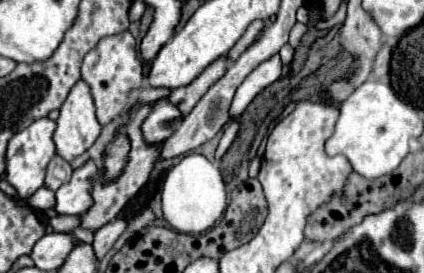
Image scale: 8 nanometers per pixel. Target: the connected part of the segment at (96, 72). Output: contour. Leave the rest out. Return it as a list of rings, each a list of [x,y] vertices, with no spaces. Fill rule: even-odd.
[[[129,30],[103,38],[83,60],[81,78],[91,86],[91,94],[97,106],[97,120],[105,126],[119,114],[123,114],[133,98],[133,92],[143,84],[143,64],[139,60],[137,40]]]

